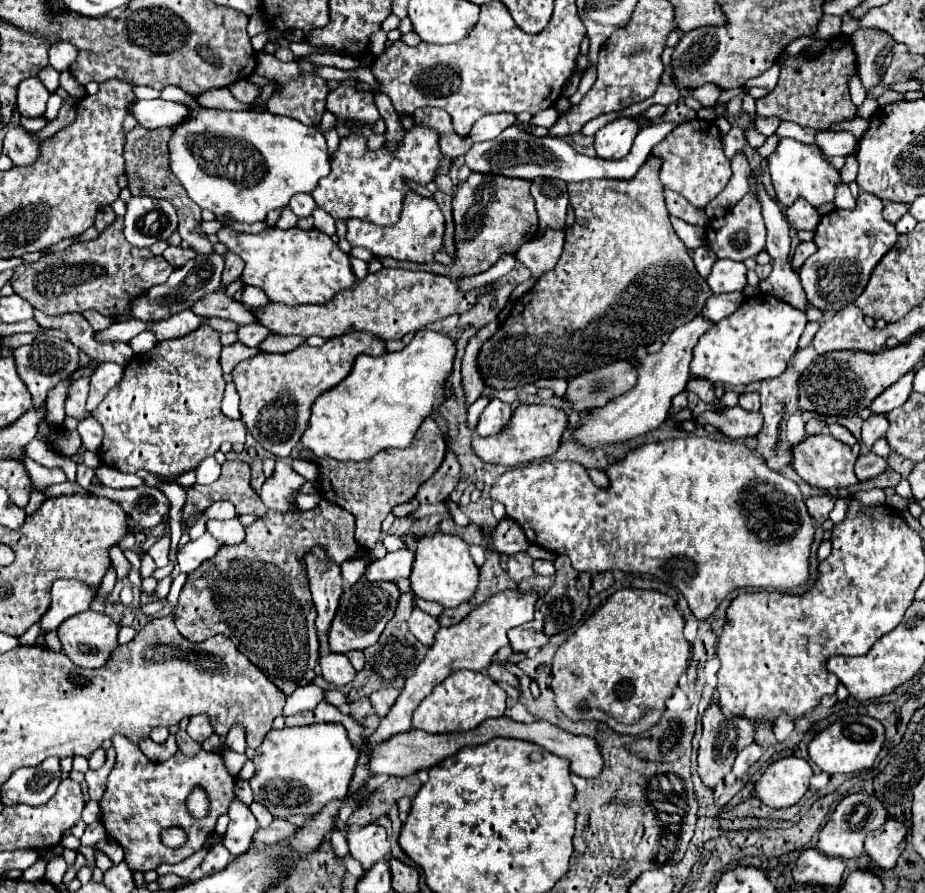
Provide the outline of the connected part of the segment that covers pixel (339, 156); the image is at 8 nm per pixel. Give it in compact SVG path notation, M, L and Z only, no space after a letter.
M426 127L410 129L394 153L390 153L386 147L368 151L364 137L350 135L340 141L340 147L330 159L332 173L316 185L312 197L318 207L330 213L334 219L346 221L358 217L376 225L394 225L400 219L402 199L410 191L404 183L404 177L424 187L436 177L440 157L438 133Z

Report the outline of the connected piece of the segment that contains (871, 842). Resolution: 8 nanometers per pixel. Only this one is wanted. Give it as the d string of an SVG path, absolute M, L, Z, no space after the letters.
M888 817L888 821L878 831L866 835L864 851L874 865L882 869L892 869L906 847L906 833L908 829L902 821Z

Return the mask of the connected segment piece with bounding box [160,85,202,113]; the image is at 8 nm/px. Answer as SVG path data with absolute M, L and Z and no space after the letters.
M172 85L172 87L166 87L166 89L160 93L160 99L164 99L164 101L174 101L174 103L182 103L182 105L186 105L192 113L202 109L196 99L192 99L192 97L186 95L180 87L174 87L174 85Z

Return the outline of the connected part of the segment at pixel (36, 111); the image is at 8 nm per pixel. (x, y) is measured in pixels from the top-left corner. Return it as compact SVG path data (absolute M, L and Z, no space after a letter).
M30 77L18 85L18 111L24 117L42 117L50 93L38 77Z

